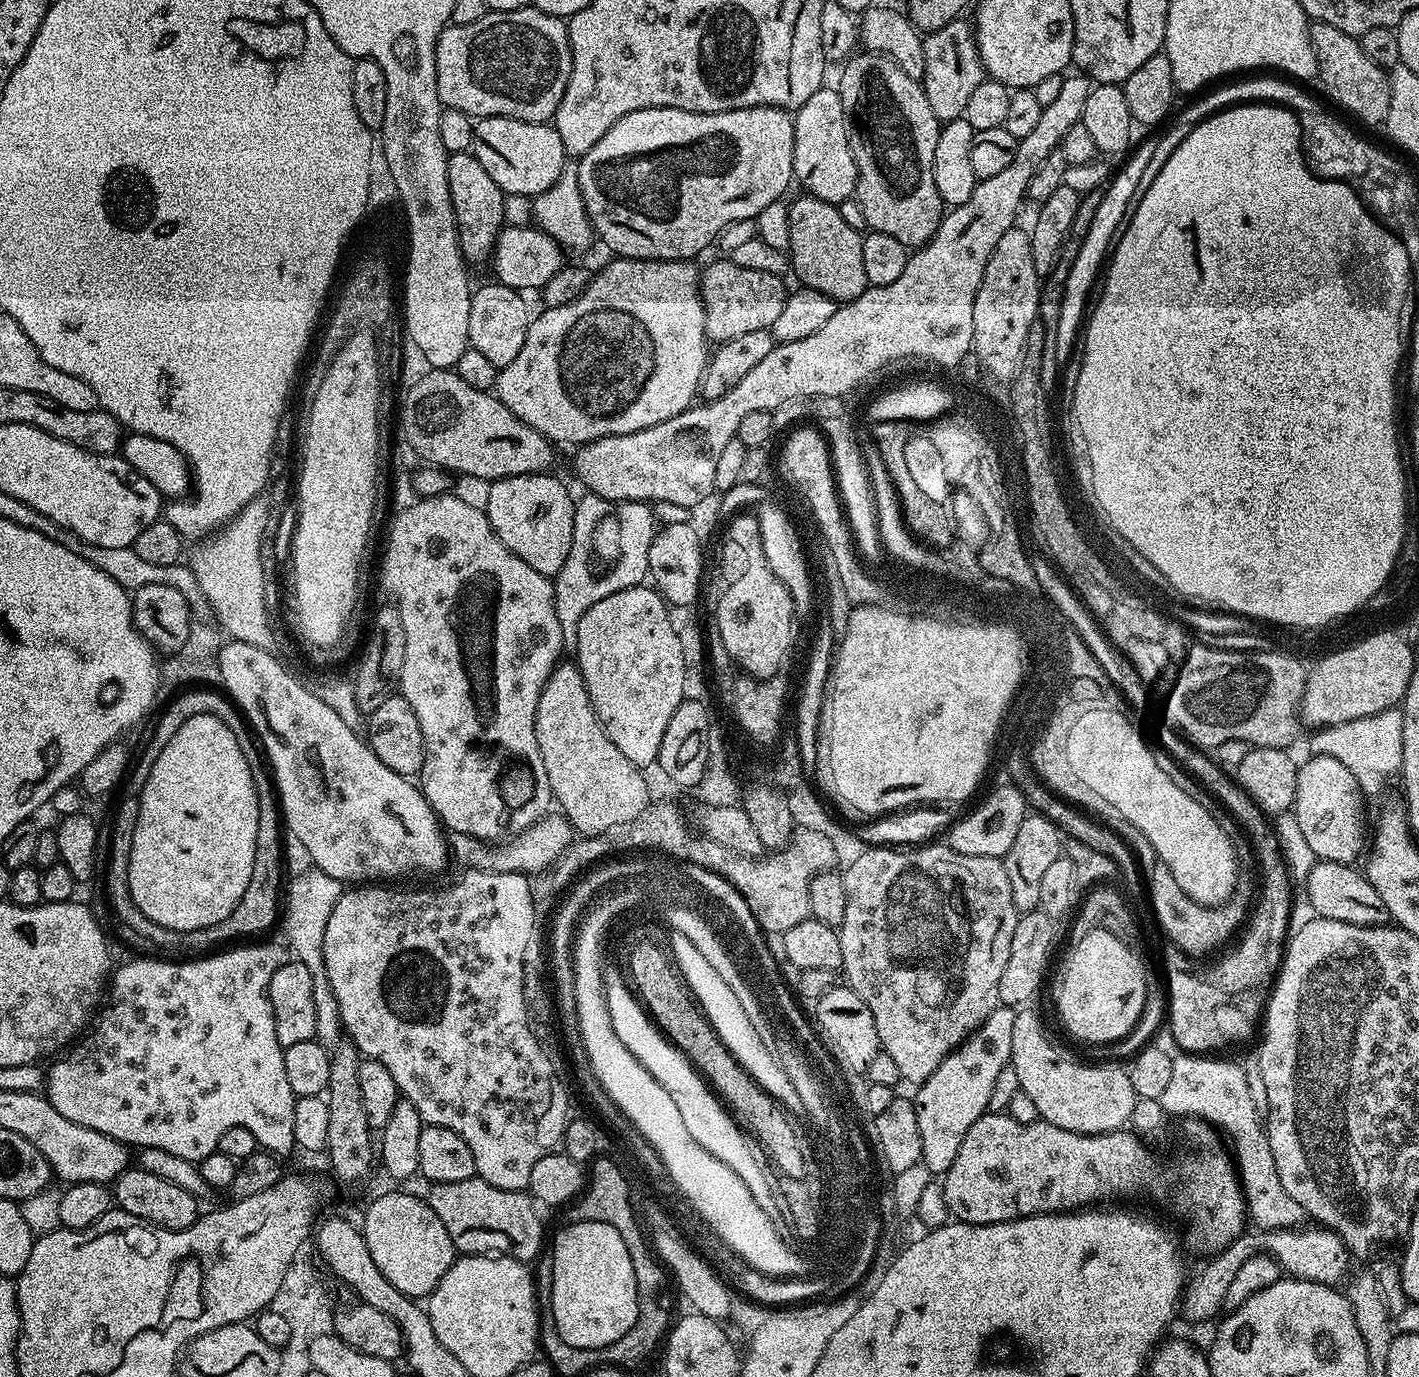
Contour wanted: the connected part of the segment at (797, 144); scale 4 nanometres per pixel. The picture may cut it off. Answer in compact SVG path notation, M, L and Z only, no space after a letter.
M822 86L802 107L795 109L794 166L795 183L801 184L809 196L817 196L839 206L844 200L853 199L856 190L854 154L846 134L846 114L842 114L842 98L835 87Z

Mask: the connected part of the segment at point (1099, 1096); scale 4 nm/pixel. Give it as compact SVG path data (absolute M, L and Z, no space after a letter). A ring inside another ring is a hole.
M1028 1010L1017 1011L1014 1018L1012 1059L1010 1067L1018 1074L1020 1091L1025 1092L1038 1106L1040 1119L1074 1130L1078 1134L1119 1132L1136 1114L1137 1094L1123 1067L1116 1064L1079 1064L1060 1052L1048 1041L1044 1024Z

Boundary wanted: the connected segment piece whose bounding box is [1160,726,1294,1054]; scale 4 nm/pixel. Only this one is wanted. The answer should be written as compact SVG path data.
M1164 726L1164 729L1160 732L1160 740L1165 749L1172 754L1183 765L1185 769L1189 773L1192 774L1203 785L1205 789L1208 790L1209 793L1216 800L1220 799L1222 803L1225 804L1226 807L1229 808L1230 811L1233 812L1234 815L1237 816L1240 820L1260 820L1264 819L1264 821L1260 824L1260 884L1258 880L1258 890L1260 886L1260 901L1258 899L1254 904L1254 911L1251 913L1250 919L1246 924L1246 931L1225 951L1223 954L1217 955L1215 957L1216 960L1213 964L1208 964L1202 970L1198 970L1194 974L1186 974L1184 976L1180 976L1180 974L1174 974L1174 976L1166 976L1166 1027L1169 1028L1174 1034L1174 1039L1177 1042L1178 1046L1181 1047L1181 1050L1197 1053L1197 1054L1216 1054L1221 1050L1219 1048L1228 1048L1231 1044L1240 1044L1243 1040L1248 1040L1252 1035L1255 1037L1258 1032L1258 1025L1261 1023L1264 1009L1267 1005L1269 996L1272 995L1272 988L1276 982L1276 975L1280 970L1281 961L1284 959L1284 952L1286 949L1286 945L1288 943L1288 937L1290 935L1290 927L1288 928L1288 923L1292 920L1292 884L1294 884L1293 877L1289 873L1288 866L1285 864L1284 855L1281 852L1279 838L1276 834L1276 829L1274 827L1273 821L1271 819L1265 818L1266 813L1254 803L1254 801L1248 797L1247 792L1244 791L1243 788L1240 787L1239 783L1221 765L1217 764L1215 759L1207 751L1201 750L1197 745L1193 744L1191 740L1185 738L1175 727L1172 726Z

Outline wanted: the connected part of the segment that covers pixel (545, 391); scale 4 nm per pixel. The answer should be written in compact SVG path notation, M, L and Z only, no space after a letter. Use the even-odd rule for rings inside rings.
M623 258L613 259L613 264L608 264L600 273L593 275L589 279L586 290L578 298L574 298L569 304L563 304L557 308L545 307L544 313L540 317L533 319L528 326L528 333L526 334L526 342L522 342L522 350L518 350L518 358L514 358L514 362L510 362L510 366L499 369L494 385L494 395L499 398L508 407L513 414L517 416L522 422L526 422L526 426L530 426L534 430L538 430L546 439L560 444L572 444L571 446L579 446L581 444L589 444L592 440L598 438L606 438L607 436L621 436L622 434L634 434L638 430L646 430L658 426L658 422L666 422L666 418L677 416L691 408L694 401L697 399L700 391L700 379L704 373L704 367L708 365L708 357L710 355L710 341L708 339L708 315L704 313L704 303L700 297L700 278L702 275L701 269L695 268L695 263L687 260L625 260Z

